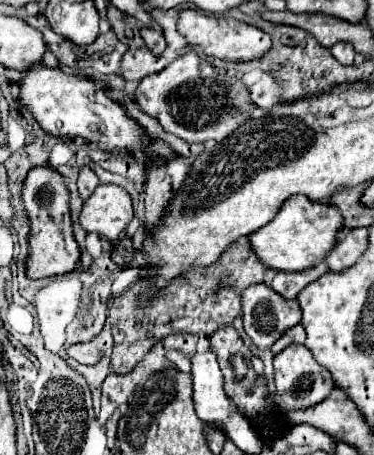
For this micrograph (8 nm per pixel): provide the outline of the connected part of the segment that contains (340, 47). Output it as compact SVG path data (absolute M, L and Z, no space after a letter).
M337 43L331 47L331 55L341 63L341 65L353 65L355 61L355 51L349 43Z

